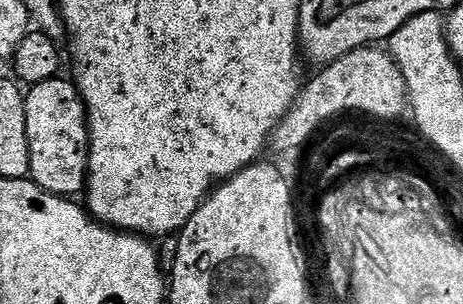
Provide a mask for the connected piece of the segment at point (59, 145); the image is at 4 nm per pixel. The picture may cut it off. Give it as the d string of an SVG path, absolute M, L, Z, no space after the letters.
M63 77L45 79L25 92L26 132L30 154L29 178L53 195L78 197L88 178L88 124L77 86Z

